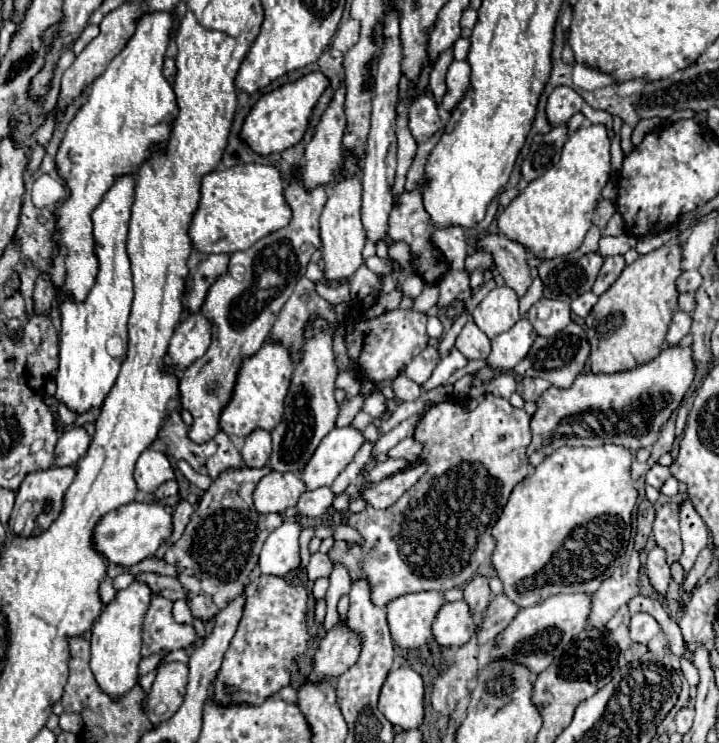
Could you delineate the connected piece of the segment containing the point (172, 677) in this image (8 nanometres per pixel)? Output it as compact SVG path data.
M169 662L159 666L149 694L149 720L153 726L169 720L181 706L187 686L187 664Z

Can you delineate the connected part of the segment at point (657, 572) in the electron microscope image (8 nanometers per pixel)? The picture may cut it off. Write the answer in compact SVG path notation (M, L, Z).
M659 546L651 548L649 554L647 554L645 568L647 568L647 576L649 576L651 584L653 584L653 588L655 588L659 594L665 594L665 592L667 592L667 586L669 586L669 582L671 582L669 564L665 562L665 550L661 550Z

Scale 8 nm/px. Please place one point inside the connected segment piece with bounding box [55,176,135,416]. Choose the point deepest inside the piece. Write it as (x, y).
(87, 372)

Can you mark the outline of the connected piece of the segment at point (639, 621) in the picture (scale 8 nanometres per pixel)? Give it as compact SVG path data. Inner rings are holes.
M633 614L631 622L629 622L629 630L631 630L631 640L639 642L639 644L647 644L651 638L655 638L661 632L661 626L657 624L657 620L651 614Z

